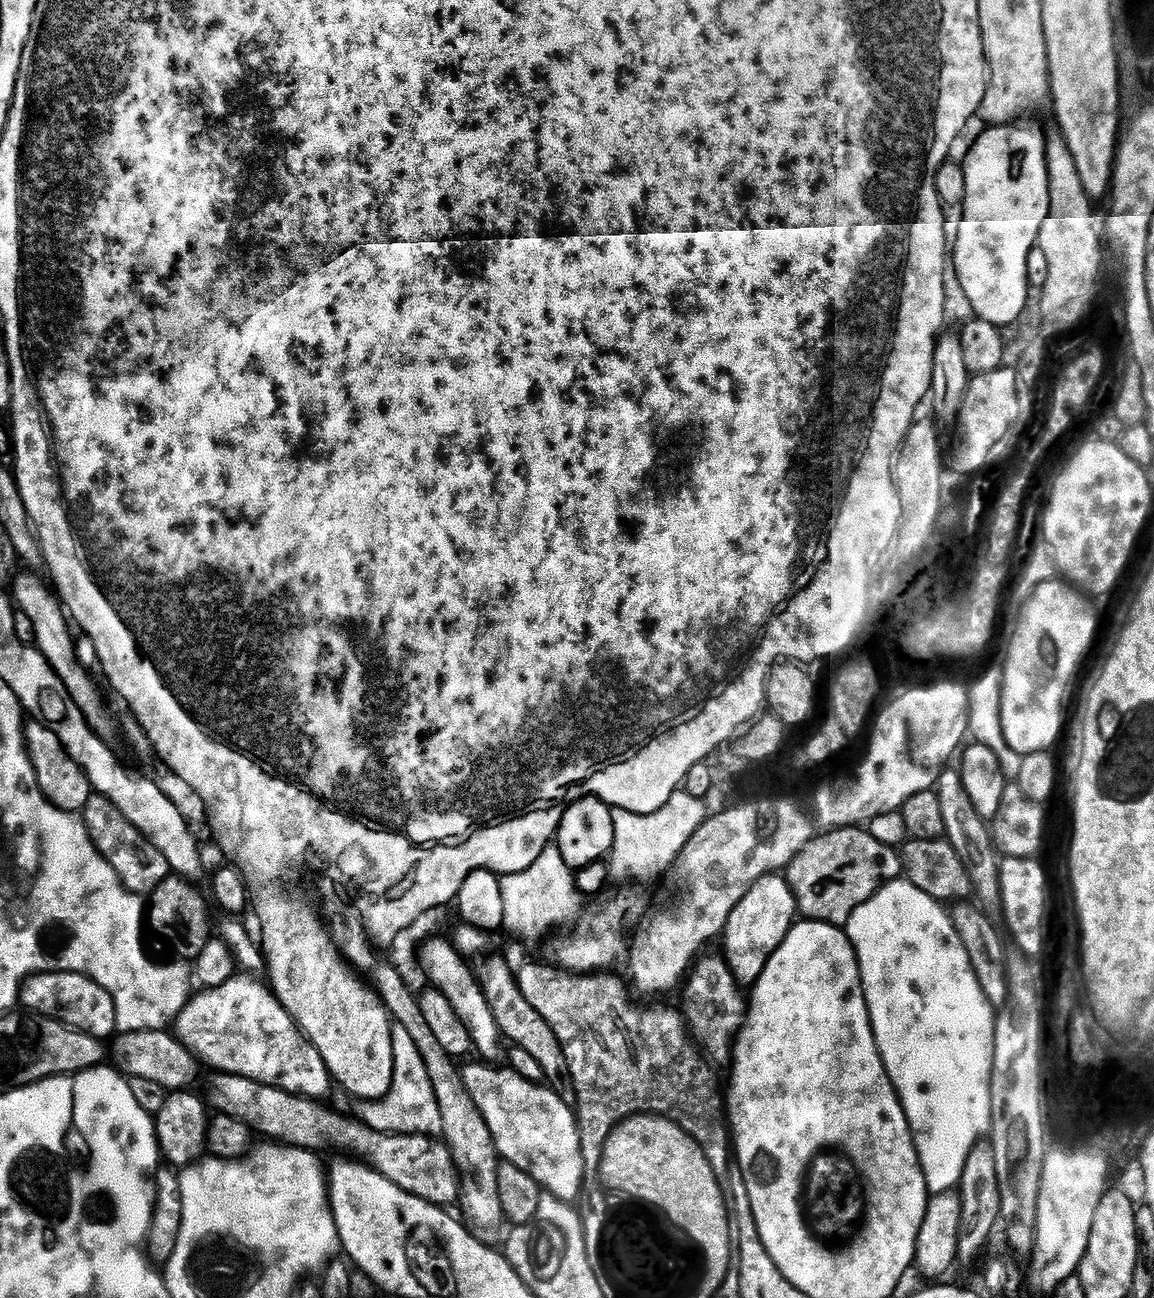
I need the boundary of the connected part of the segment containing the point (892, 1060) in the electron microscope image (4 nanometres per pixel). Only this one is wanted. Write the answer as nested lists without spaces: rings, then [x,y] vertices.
[[[907,879],[889,880],[883,884],[876,893],[854,914],[850,914],[846,931],[850,942],[856,951],[858,966],[860,967],[860,981],[864,987],[864,997],[866,1006],[870,1014],[870,1022],[874,1030],[876,1045],[880,1051],[882,1062],[886,1066],[886,1074],[898,1094],[898,1098],[904,1107],[906,1118],[910,1122],[912,1137],[918,1150],[920,1165],[926,1178],[926,1186],[932,1196],[937,1196],[943,1192],[951,1192],[959,1185],[962,1178],[962,1170],[966,1166],[966,1158],[970,1158],[970,1150],[981,1138],[987,1137],[991,1126],[991,1072],[992,1063],[994,1062],[995,1046],[995,1024],[996,1015],[992,1004],[982,994],[982,986],[979,985],[978,978],[971,968],[970,958],[967,956],[966,948],[962,944],[962,938],[956,933],[955,926],[946,911],[945,905],[939,900],[935,900],[928,893],[916,888]]]

